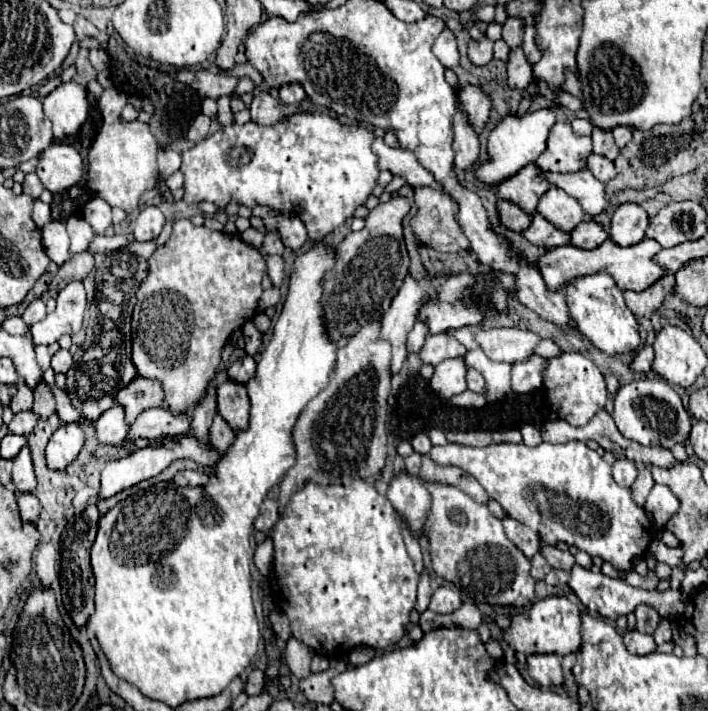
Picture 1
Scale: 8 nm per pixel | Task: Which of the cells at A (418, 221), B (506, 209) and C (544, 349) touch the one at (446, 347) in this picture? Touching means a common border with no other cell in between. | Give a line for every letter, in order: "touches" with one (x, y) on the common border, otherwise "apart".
A: apart
B: apart
C: apart

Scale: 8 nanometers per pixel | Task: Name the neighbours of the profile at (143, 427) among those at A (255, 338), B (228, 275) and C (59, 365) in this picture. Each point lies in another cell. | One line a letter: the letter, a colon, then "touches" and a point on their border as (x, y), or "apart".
A: apart
B: touches (173, 413)
C: apart

